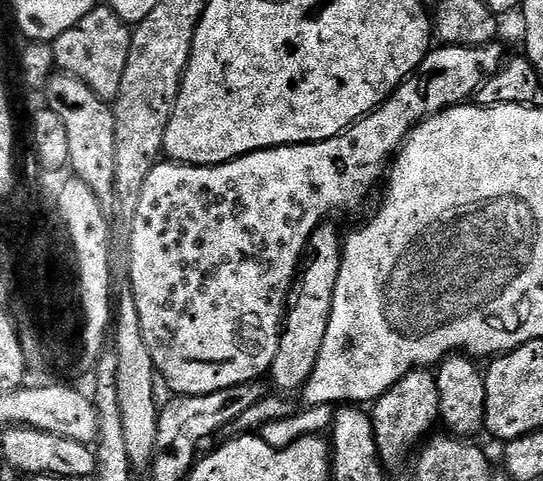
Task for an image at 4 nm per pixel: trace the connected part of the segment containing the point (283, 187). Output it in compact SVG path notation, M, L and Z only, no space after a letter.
M493 42L477 48L433 47L424 57L424 61L369 116L362 117L345 132L339 132L329 140L319 140L313 144L285 144L283 148L264 148L261 152L251 152L245 156L239 156L237 160L228 160L224 164L197 166L161 162L154 166L154 170L150 170L150 178L146 178L146 186L142 186L142 198L138 202L137 213L134 214L131 231L126 236L129 280L127 283L134 294L134 306L138 306L138 318L142 321L142 338L146 338L150 358L154 362L157 373L168 379L169 386L173 388L171 391L175 395L214 394L214 390L226 390L230 386L260 380L271 373L274 354L278 354L280 345L280 330L288 302L288 293L292 290L292 282L296 279L296 270L300 266L310 234L314 234L314 230L332 218L335 212L352 212L355 208L363 206L364 199L375 190L376 183L379 180L381 183L385 179L385 165L399 152L404 139L412 133L417 124L444 111L445 108L455 108L456 105L475 97L476 91L500 69L506 59L506 53L498 45L499 43Z

